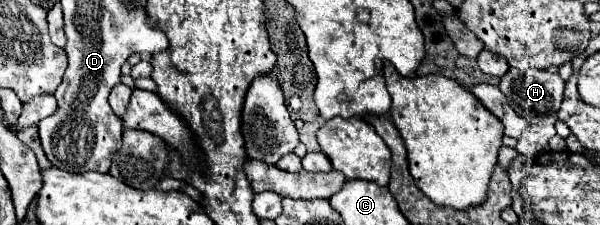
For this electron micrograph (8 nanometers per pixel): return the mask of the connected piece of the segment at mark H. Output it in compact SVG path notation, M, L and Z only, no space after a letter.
M509 69L499 83L501 93L507 97L509 105L517 115L527 119L529 127L523 131L521 143L523 143L523 155L537 155L547 151L547 141L555 135L555 121L557 121L557 111L561 107L563 99L563 89L565 81L557 73L541 71L541 69L529 69L529 71L517 71Z

